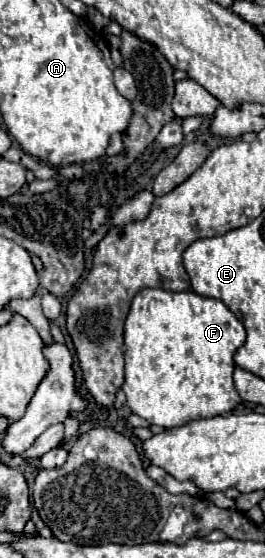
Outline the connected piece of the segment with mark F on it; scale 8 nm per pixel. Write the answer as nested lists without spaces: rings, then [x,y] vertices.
[[[141,289],[125,321],[125,383],[127,405],[151,425],[177,427],[191,419],[223,415],[241,403],[233,385],[233,355],[245,343],[243,323],[219,299],[201,297],[193,291],[173,293],[165,289]]]

